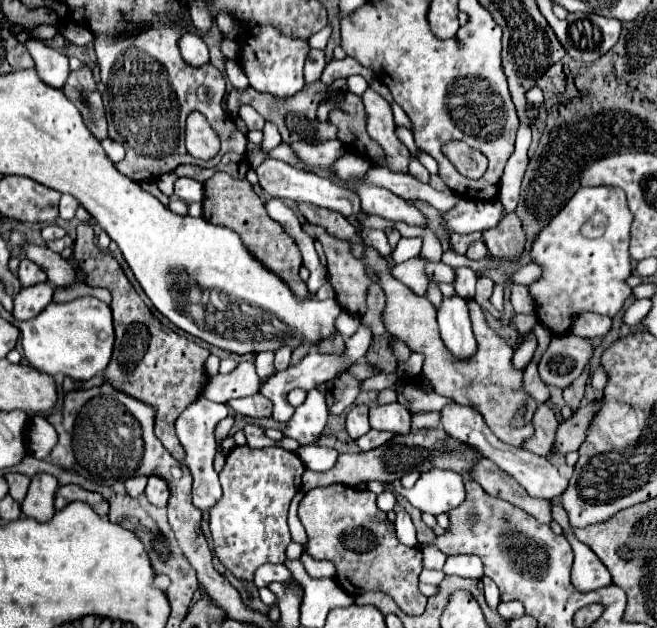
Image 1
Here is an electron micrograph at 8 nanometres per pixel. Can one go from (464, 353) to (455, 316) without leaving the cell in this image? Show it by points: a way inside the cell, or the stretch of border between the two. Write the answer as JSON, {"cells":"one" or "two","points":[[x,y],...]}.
{"cells":"one","points":[[465,352],[465,331]]}

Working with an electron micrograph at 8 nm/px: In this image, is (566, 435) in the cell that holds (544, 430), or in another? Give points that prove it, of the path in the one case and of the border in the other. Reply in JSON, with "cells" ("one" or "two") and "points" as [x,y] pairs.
{"cells":"two","points":[[554,459],[555,434],[558,430],[560,421]]}

